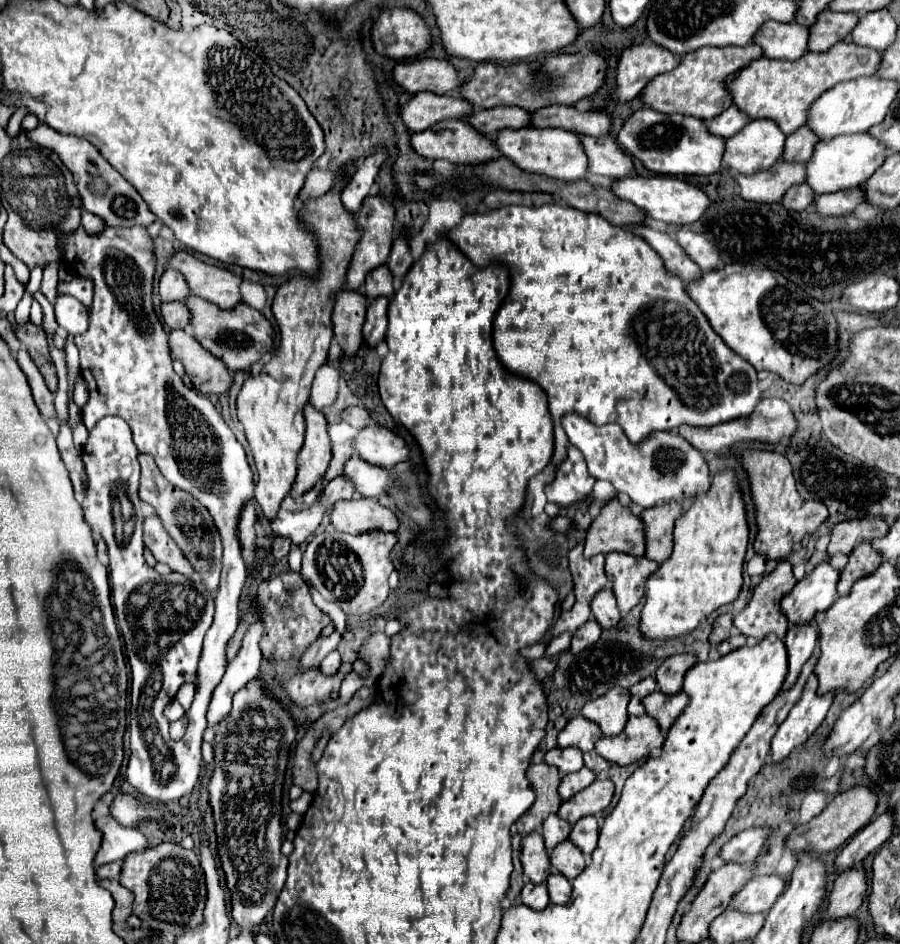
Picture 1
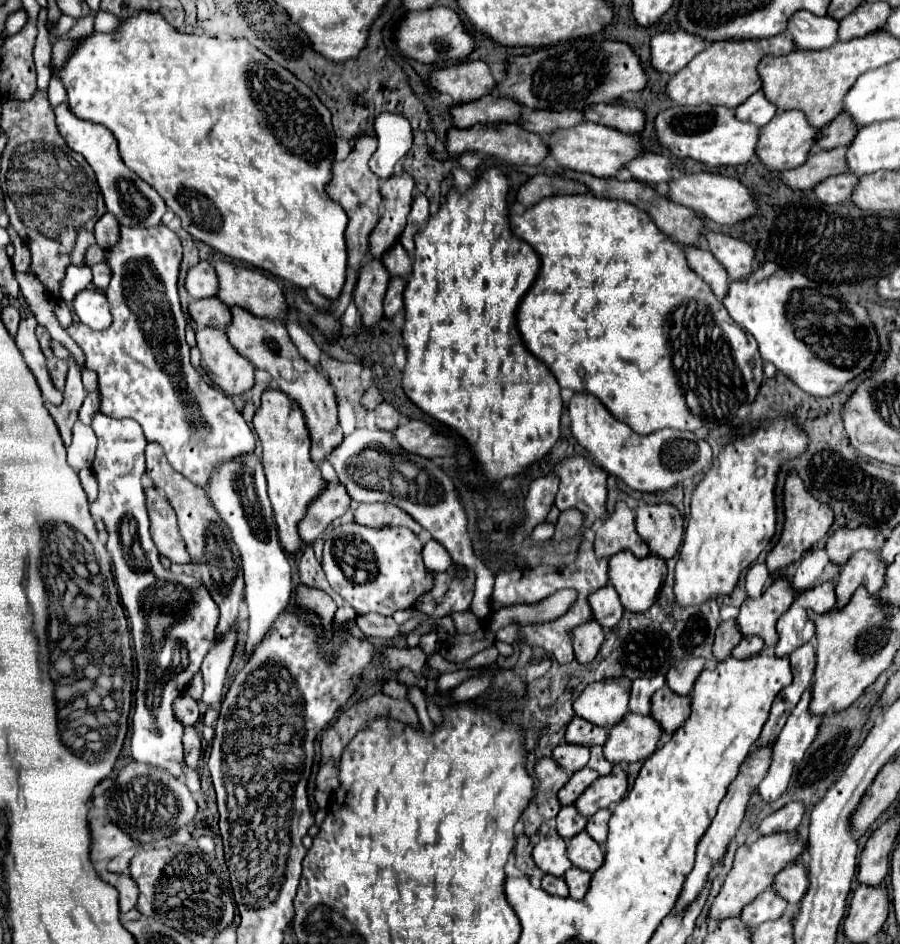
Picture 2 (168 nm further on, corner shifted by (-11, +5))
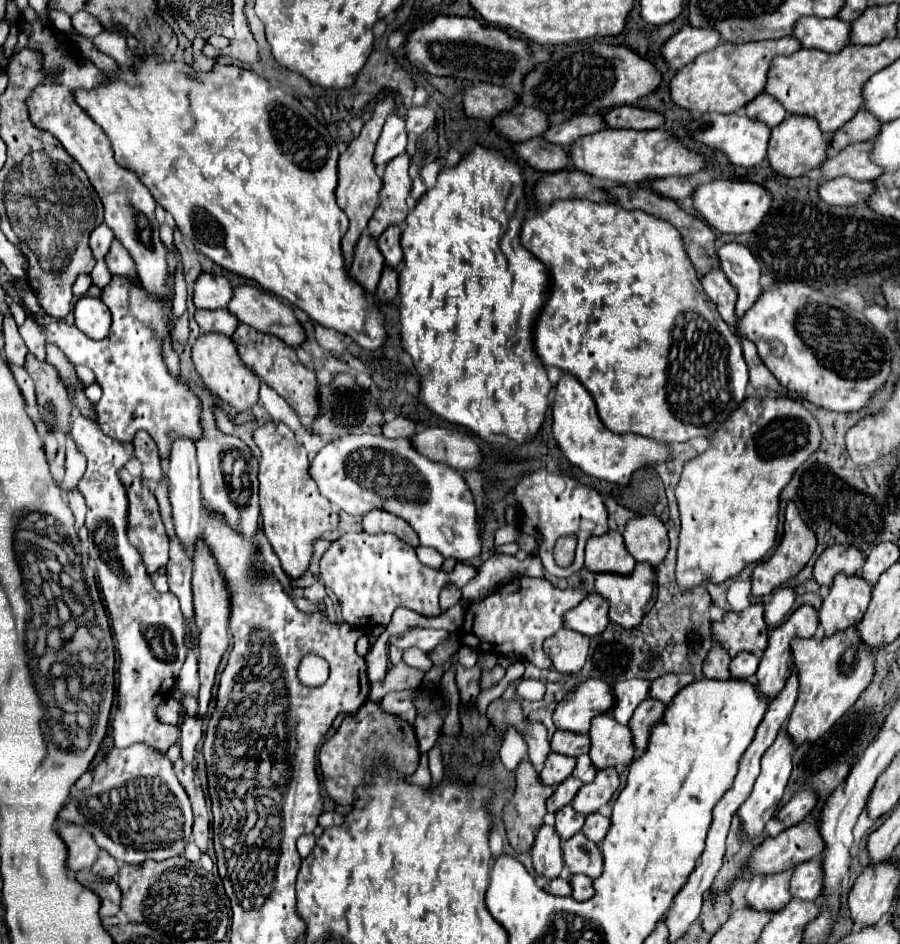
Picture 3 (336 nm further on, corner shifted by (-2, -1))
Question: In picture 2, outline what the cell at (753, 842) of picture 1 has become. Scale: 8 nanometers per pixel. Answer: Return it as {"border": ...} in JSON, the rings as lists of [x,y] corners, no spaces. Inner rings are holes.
{"border":[[[789,802],[781,810],[773,812],[767,816],[759,830],[761,834],[773,834],[773,832],[795,832],[797,826],[801,824],[801,818],[805,814],[805,804],[803,802]]]}

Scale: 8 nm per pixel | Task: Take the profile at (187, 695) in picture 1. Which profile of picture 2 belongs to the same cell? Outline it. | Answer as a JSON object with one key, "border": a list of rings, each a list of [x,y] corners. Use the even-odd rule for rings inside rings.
{"border":[[[197,672],[197,674],[191,678],[189,688],[187,688],[187,694],[189,694],[191,698],[195,698],[195,700],[201,698],[201,694],[203,694],[203,678],[201,678],[201,672]]]}

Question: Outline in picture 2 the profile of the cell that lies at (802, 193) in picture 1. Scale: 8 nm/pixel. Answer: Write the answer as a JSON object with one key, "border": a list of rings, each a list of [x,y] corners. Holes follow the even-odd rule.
{"border":[[[837,174],[819,182],[819,186],[815,186],[815,194],[821,202],[827,202],[827,204],[849,202],[857,182],[859,182],[859,176],[855,174]]]}

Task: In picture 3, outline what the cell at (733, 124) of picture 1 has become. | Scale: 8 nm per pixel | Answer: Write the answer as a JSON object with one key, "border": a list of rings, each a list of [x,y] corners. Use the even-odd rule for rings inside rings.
{"border":[[[766,92],[750,100],[750,104],[744,106],[744,112],[754,120],[762,120],[770,128],[778,126],[786,118],[786,110],[772,96],[766,96]]]}

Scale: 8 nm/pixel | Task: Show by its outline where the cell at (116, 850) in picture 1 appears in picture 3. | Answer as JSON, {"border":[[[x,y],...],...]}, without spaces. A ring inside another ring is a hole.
{"border":[[[76,824],[62,826],[58,832],[68,848],[68,868],[72,872],[90,870],[100,854],[100,848],[98,844],[94,844],[94,838],[90,836],[90,832],[86,832],[84,828],[78,828]]]}

